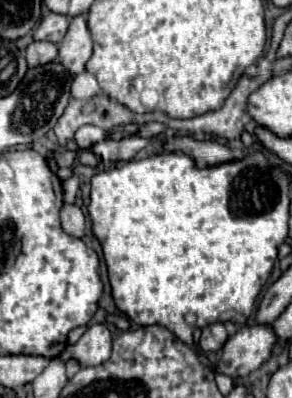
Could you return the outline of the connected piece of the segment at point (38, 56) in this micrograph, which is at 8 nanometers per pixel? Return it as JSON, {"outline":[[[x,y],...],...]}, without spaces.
{"outline":[[[33,41],[27,47],[27,63],[29,67],[39,67],[39,65],[47,65],[51,61],[57,59],[57,45],[49,43],[49,41]]]}

